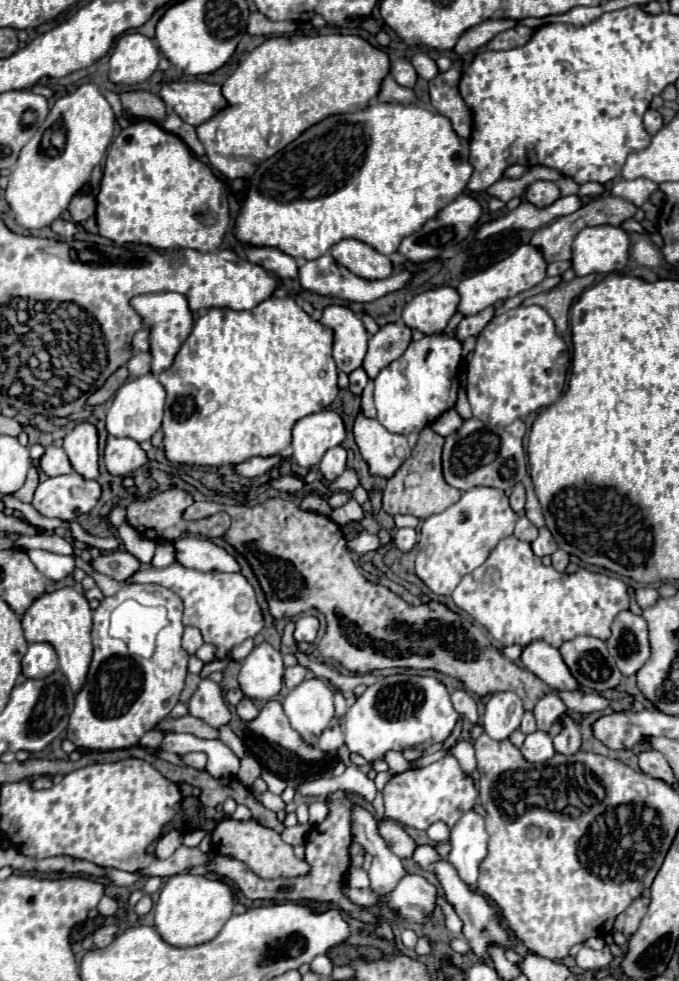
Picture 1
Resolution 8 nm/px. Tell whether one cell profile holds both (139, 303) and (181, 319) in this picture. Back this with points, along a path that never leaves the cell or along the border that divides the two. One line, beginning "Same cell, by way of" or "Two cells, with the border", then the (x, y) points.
Same cell, by way of (182, 308)

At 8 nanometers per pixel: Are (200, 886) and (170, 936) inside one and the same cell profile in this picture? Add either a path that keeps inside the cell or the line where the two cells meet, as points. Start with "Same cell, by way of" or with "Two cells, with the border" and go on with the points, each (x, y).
Same cell, by way of (191, 915)

